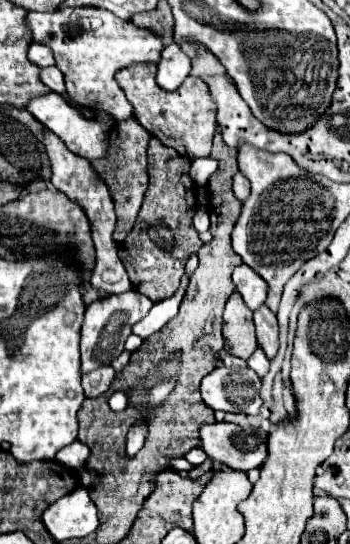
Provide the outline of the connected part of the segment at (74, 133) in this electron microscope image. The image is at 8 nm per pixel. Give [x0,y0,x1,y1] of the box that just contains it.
[26,92,108,158]

